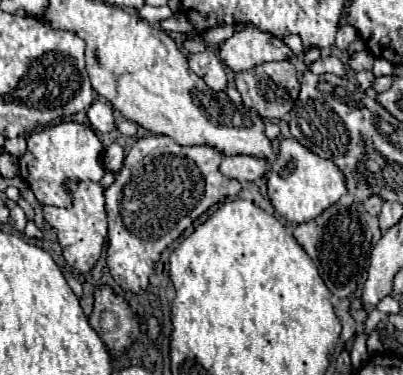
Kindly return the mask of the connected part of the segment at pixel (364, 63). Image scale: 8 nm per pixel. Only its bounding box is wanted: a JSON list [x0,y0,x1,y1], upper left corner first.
[348,50,374,72]

